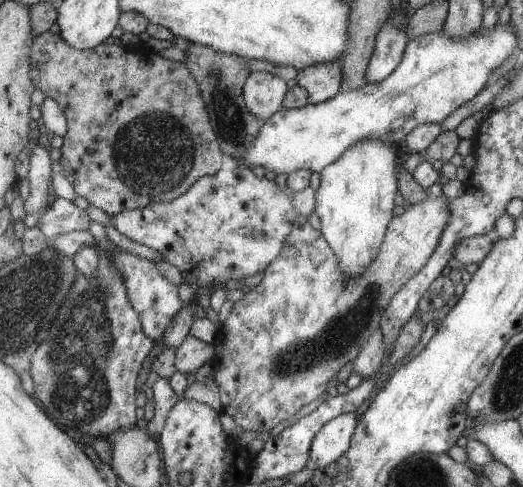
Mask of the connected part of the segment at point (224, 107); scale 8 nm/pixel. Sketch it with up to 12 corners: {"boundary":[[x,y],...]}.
{"boundary":[[190,44],[196,80],[221,150],[237,159],[262,127],[243,87],[250,60]]}

